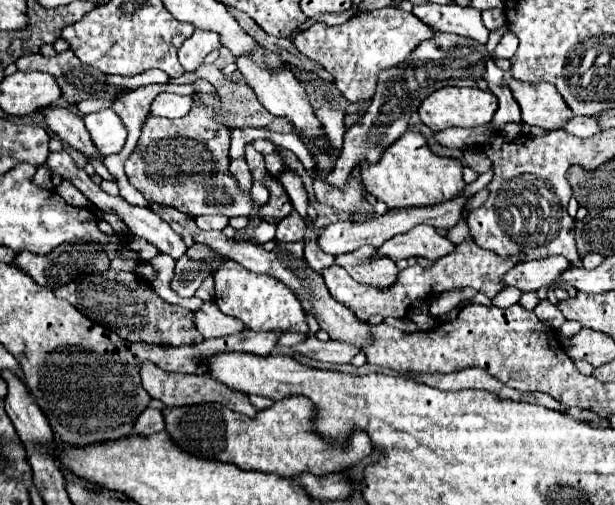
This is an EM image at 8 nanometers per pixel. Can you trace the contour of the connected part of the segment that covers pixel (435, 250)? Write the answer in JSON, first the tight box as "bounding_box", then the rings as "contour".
{"bounding_box":[376,224,454,260],"contour":[[[420,224],[410,232],[398,234],[396,238],[384,242],[384,246],[376,248],[376,258],[400,260],[400,258],[422,256],[422,258],[438,260],[440,256],[446,256],[452,250],[454,244],[446,236],[440,236],[432,226]]]}

